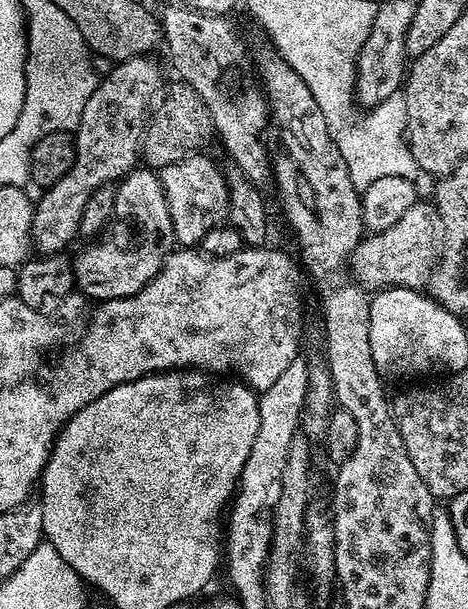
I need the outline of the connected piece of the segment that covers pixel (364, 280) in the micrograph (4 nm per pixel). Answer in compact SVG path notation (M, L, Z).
M418 204L407 210L399 224L362 237L361 243L353 250L352 281L366 292L388 290L395 286L416 291L428 287L429 277L433 274L435 259L439 254L438 247L433 247L433 230L435 234L435 218L430 207L428 210L424 204Z

